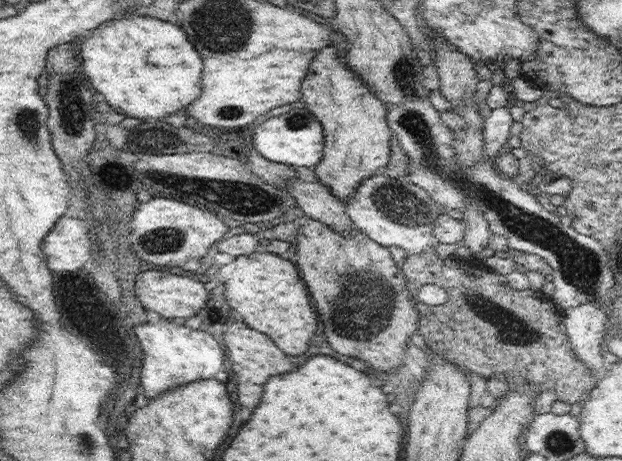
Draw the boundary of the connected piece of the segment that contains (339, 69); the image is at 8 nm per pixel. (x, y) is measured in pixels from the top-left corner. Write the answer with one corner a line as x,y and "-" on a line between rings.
326,46
312,62
304,82
302,100
320,121
324,130
324,150
314,172
320,183
340,202
350,202
356,190
366,178
374,175
380,166
386,166
390,158
390,139
393,132
388,126
386,104
374,90
360,80
350,66
338,66
340,60
332,46

